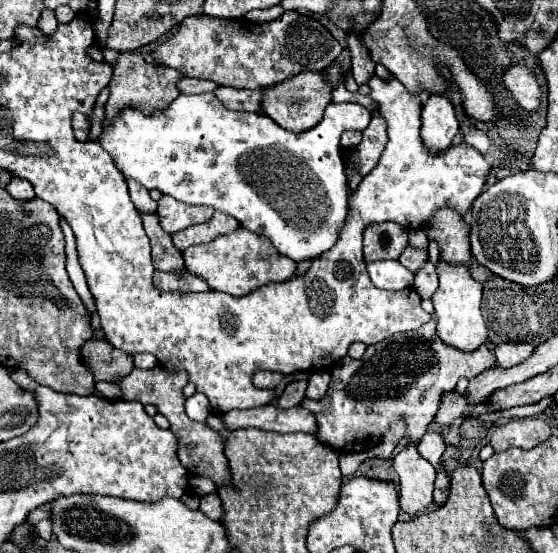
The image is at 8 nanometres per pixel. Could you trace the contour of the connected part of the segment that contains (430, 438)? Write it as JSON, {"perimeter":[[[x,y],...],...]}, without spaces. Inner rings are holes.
{"perimeter":[[[429,430],[429,432],[423,436],[423,442],[419,444],[419,450],[421,450],[421,456],[423,456],[423,458],[431,460],[433,466],[437,466],[437,460],[441,458],[441,454],[443,454],[443,450],[445,450],[445,442],[443,442],[443,438],[441,438],[437,432],[431,432],[431,430]]]}

